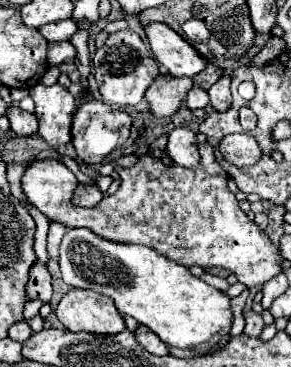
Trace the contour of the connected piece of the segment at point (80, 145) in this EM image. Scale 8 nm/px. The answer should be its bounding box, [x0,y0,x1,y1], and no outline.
[71,100,131,164]

